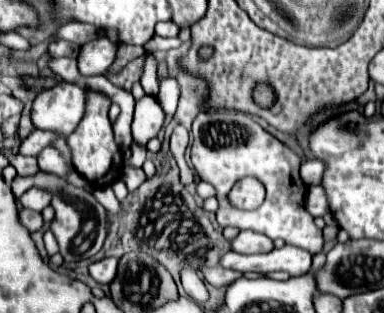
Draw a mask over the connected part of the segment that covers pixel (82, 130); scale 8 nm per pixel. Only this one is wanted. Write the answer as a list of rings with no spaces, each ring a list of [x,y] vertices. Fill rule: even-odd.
[[[89,91],[85,115],[83,115],[81,123],[77,125],[77,129],[67,137],[71,153],[77,155],[77,173],[81,173],[95,187],[109,185],[109,183],[113,183],[113,181],[117,181],[121,177],[123,153],[121,153],[119,145],[115,143],[113,129],[111,129],[109,117],[107,117],[109,105],[111,105],[109,97],[105,97],[101,93],[95,93],[95,91]]]

